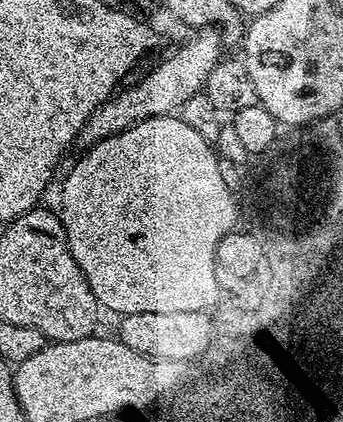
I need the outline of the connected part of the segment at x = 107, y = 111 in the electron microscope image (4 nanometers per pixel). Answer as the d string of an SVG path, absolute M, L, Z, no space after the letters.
M215 27L199 29L177 52L172 52L161 64L156 64L137 84L121 87L119 91L101 102L88 119L84 129L78 137L79 143L84 146L97 144L100 140L110 138L146 118L155 116L171 116L183 108L184 103L192 96L201 95L205 91L205 84L210 72L222 59L220 44L222 36Z

